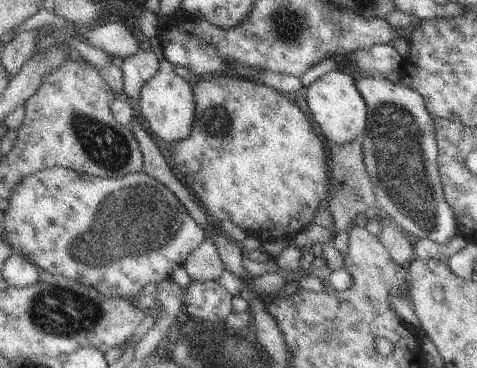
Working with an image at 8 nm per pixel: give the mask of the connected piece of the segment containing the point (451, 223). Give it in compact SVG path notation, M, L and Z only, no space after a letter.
M365 75L355 83L367 104L363 157L377 198L375 208L386 213L414 241L428 238L440 244L449 242L455 234L458 234L457 220L443 195L443 184L437 163L439 152L434 126L435 117L428 112L423 96L401 83L393 83L385 78L376 79Z

